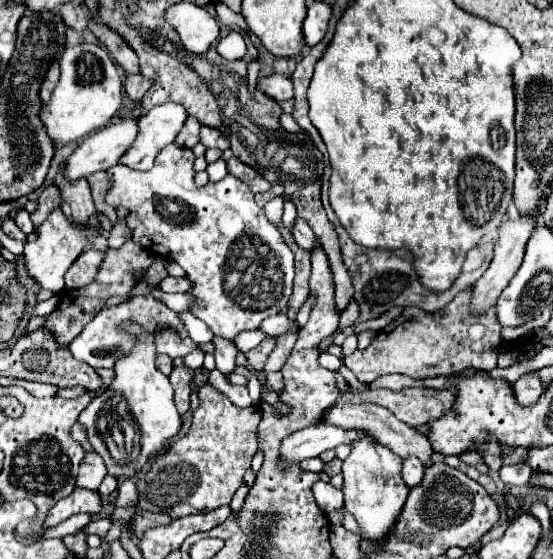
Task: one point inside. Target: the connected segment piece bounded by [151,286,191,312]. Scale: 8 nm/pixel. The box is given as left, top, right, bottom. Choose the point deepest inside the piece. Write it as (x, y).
(179, 302)

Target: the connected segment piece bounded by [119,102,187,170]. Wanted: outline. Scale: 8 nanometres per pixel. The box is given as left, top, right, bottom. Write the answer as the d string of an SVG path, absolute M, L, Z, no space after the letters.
M173 102L151 108L137 120L139 134L127 148L127 152L119 158L119 164L125 164L133 170L149 170L153 166L155 154L159 154L163 146L175 140L175 136L183 128L185 118L187 112L183 110L183 106Z

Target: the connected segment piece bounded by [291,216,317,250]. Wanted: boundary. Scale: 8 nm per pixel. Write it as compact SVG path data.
M295 218L295 224L293 224L293 238L295 238L295 242L301 246L301 248L305 248L305 250L309 250L311 248L311 240L313 242L317 242L317 238L315 238L315 234L313 234L313 230L309 228L309 224L303 220L303 218Z

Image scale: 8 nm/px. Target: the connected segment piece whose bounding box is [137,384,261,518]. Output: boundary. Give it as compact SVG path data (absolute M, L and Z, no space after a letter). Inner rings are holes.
M205 384L199 390L199 408L193 414L189 432L185 436L177 438L171 444L171 448L167 450L167 454L157 458L153 462L151 470L143 478L139 478L139 482L137 482L137 496L139 496L137 504L139 504L139 508L151 510L151 512L165 512L171 518L181 518L181 516L187 516L187 514L211 512L219 506L229 504L233 494L243 484L243 474L251 466L251 458L257 452L259 420L261 420L261 410L257 406L237 408L217 388L213 388L211 384Z

